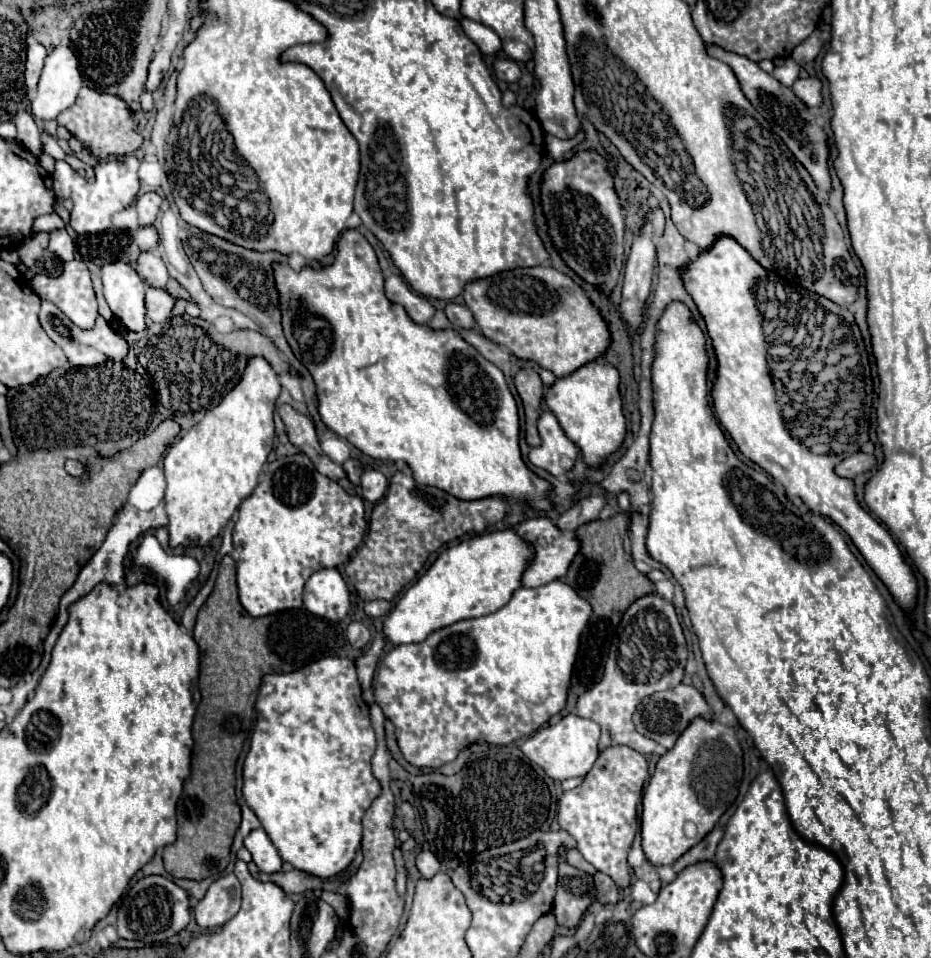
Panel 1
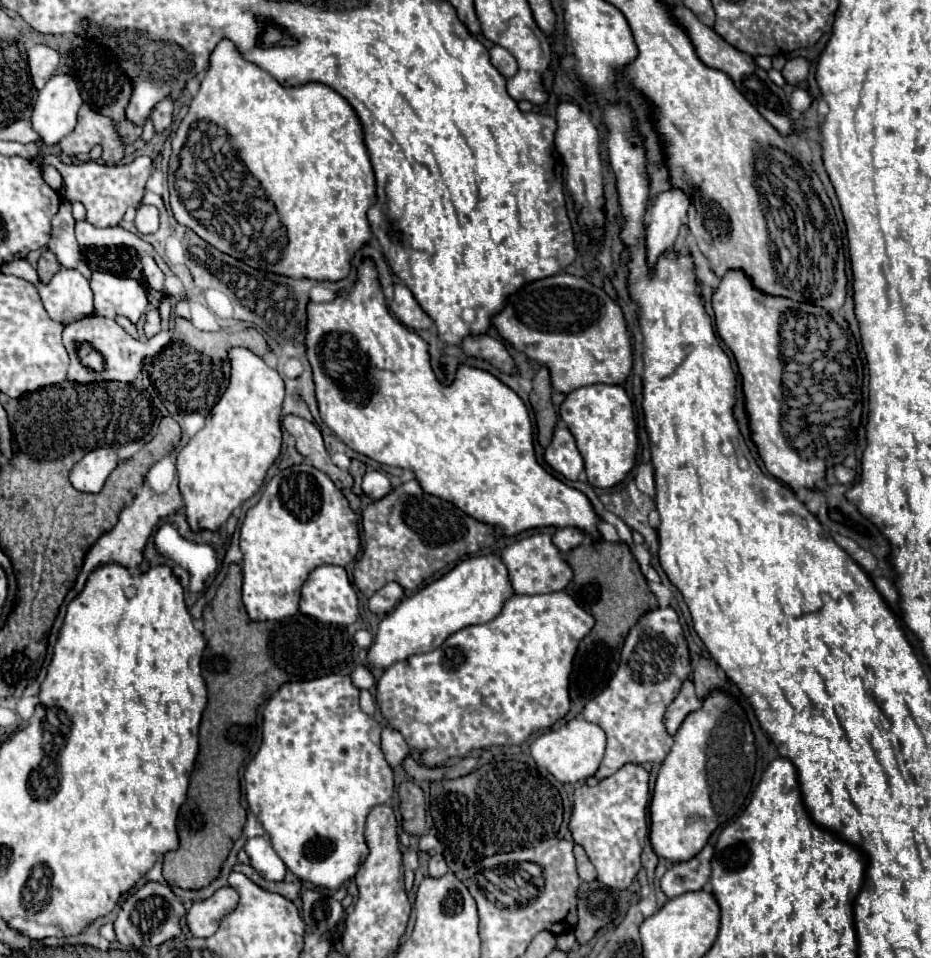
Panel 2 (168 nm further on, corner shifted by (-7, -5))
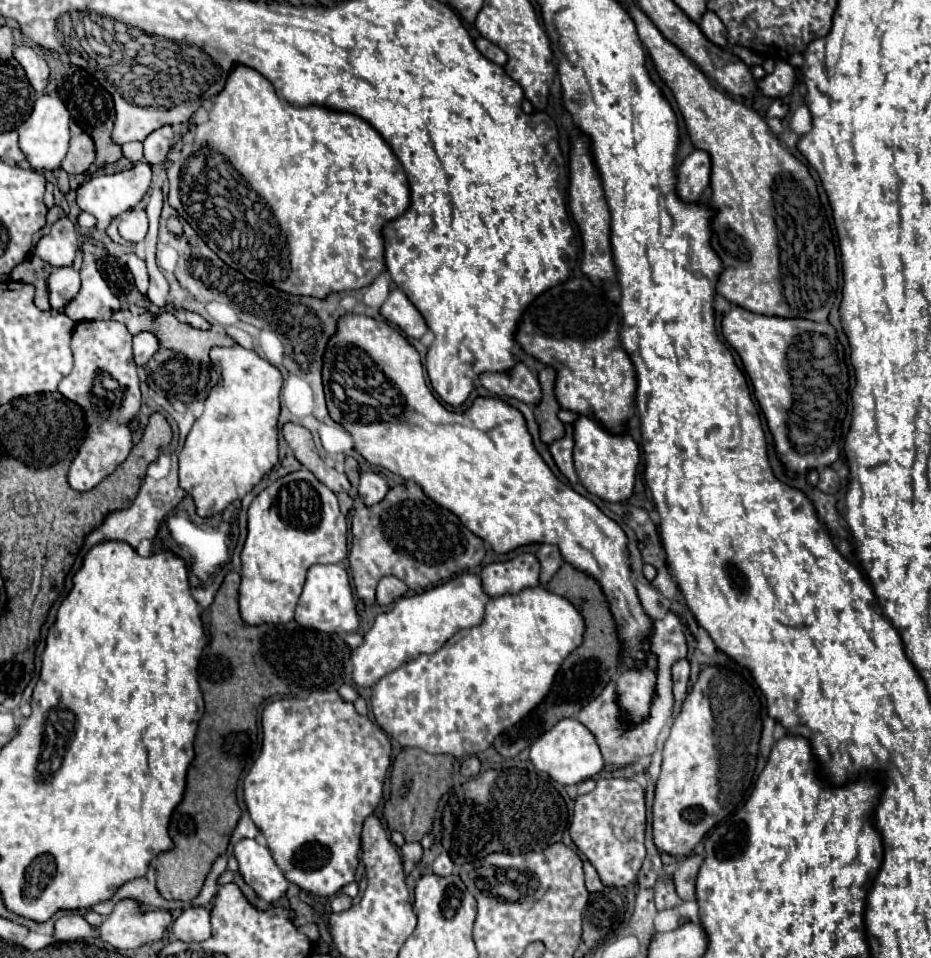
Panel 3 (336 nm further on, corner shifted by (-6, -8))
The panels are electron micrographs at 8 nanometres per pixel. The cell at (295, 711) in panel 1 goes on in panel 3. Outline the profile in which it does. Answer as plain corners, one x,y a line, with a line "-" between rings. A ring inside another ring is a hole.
313,690
307,698
275,700
269,706
265,706
263,716
261,716
261,726
263,726
261,754
255,760
255,764
251,766
251,770
249,770
249,774
245,776
245,782
243,782
243,786
245,786
245,804
247,804
247,810
251,814
251,820
255,822
255,826
265,836
267,848
271,850
273,860
283,870
283,874
287,876
289,882
293,882
301,890
317,894
317,896
335,896
337,892
341,892
341,888
345,884
353,882
353,878
355,878
355,870
359,866
361,824
369,814
373,814
373,810
379,806
379,802
383,798
383,784
385,784
385,778
387,778
387,768
391,766
391,742
389,742
387,734
377,724
373,724
367,716
357,714
353,702
343,700
337,690

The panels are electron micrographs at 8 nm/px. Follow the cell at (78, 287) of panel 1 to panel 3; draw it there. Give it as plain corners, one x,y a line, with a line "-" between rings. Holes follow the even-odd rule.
55,268
49,278
49,304
53,310
65,310
65,306
79,294
81,280
73,268

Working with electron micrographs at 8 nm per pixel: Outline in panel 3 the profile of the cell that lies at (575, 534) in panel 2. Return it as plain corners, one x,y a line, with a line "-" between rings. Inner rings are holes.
541,544
537,556
541,562
541,586
545,586
563,564
563,556
555,544

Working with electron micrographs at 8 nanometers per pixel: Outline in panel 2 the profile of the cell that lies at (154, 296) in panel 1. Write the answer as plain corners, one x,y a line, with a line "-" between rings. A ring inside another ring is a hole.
150,309
146,313
146,325
144,325
144,333
146,337
154,337
160,331
160,315
156,309

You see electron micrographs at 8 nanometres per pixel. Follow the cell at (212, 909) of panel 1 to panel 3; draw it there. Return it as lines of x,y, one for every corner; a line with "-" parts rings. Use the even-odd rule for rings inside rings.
191,906
173,922
173,934
183,942
201,942
211,936
209,910
203,906

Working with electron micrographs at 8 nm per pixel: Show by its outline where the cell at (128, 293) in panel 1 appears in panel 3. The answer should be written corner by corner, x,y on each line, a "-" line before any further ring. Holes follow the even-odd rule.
93,242
83,244
83,268
81,268
81,290
75,300
63,310
71,320
109,320
113,312
131,310
133,306
123,304
101,278
95,262
89,260
89,254
97,254
99,248

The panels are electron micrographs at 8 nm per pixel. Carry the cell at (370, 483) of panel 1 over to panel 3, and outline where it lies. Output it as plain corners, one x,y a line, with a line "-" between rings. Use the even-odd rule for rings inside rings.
375,472
361,474
361,484
359,484
359,496
367,506
373,506
385,498
389,492
389,486
383,476

